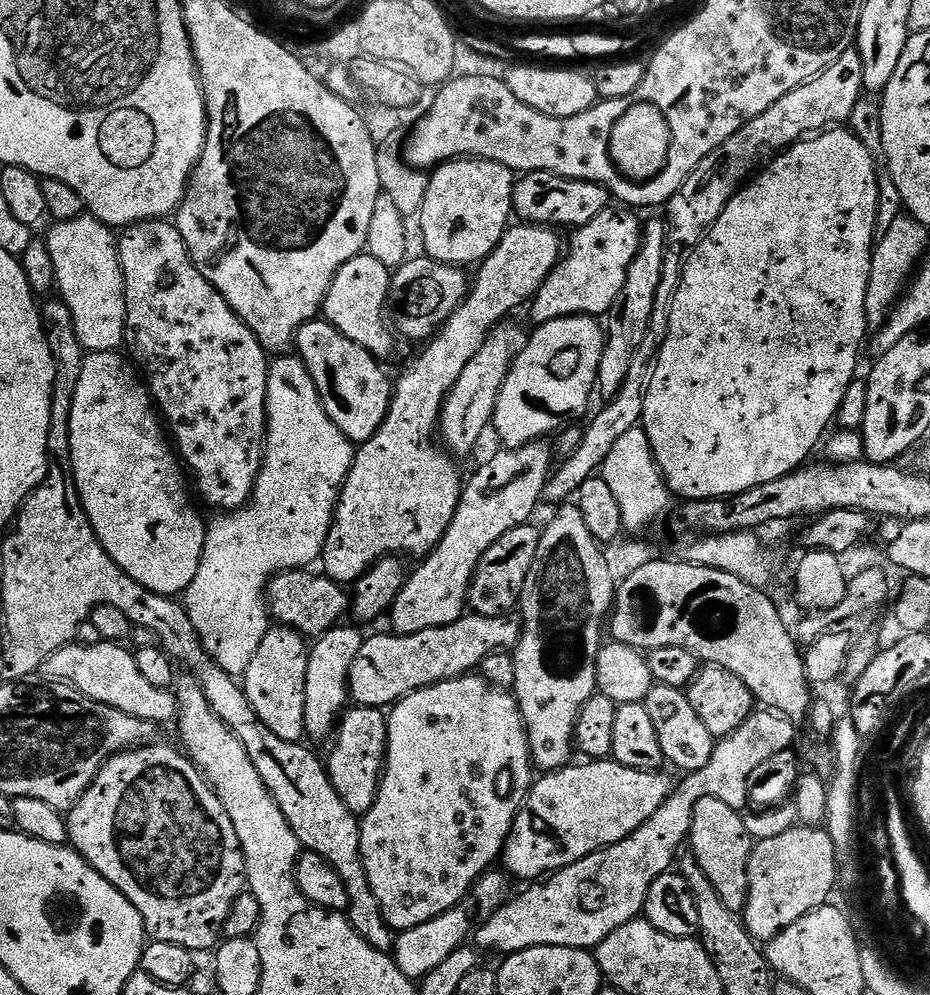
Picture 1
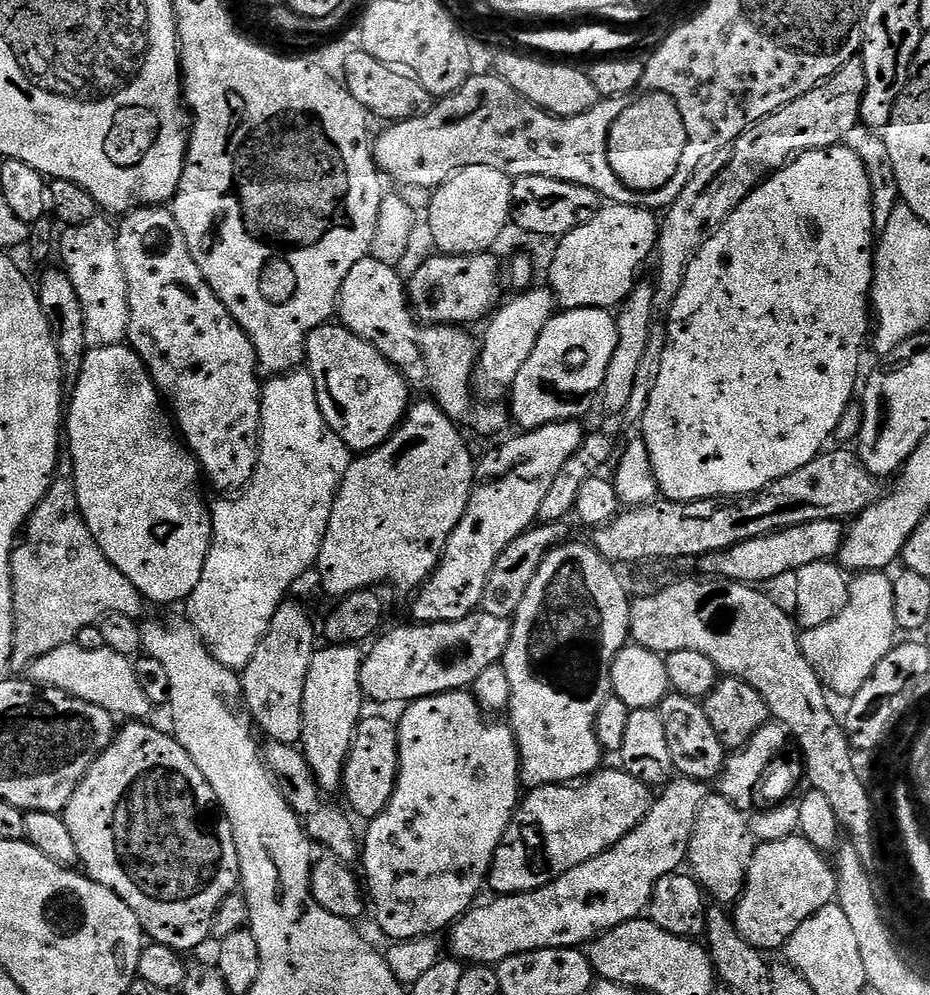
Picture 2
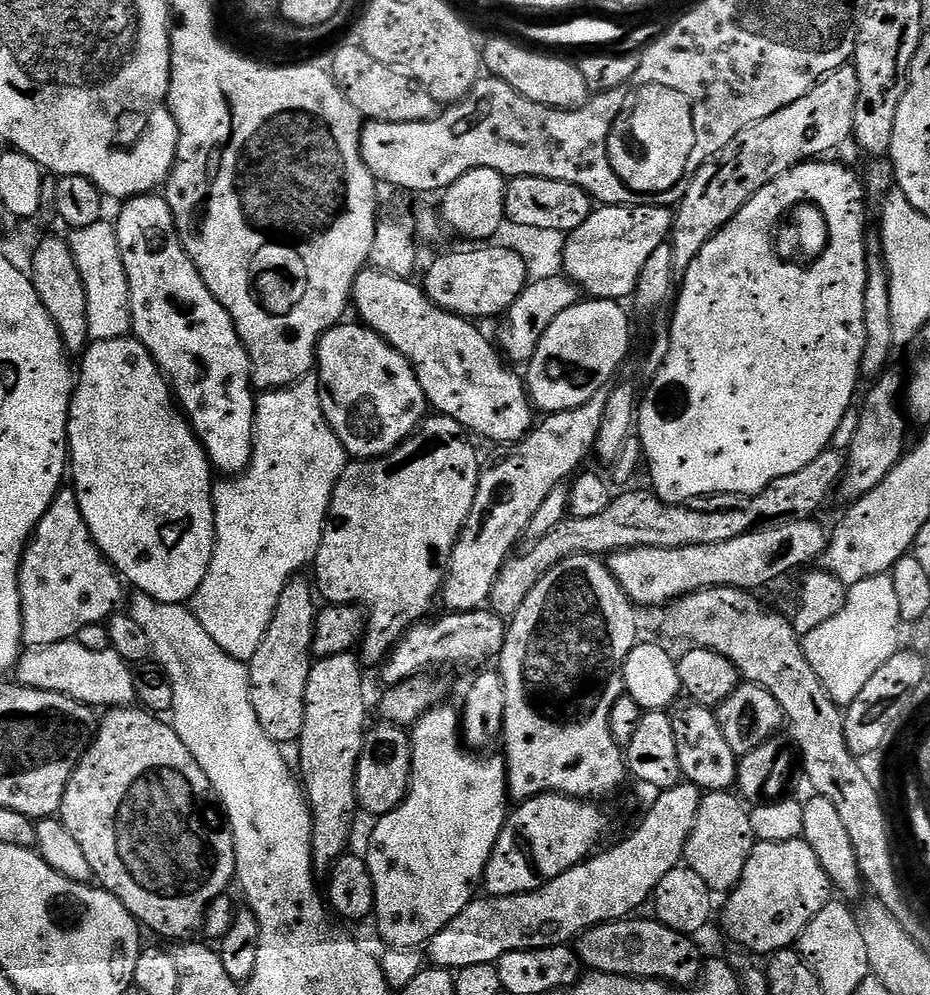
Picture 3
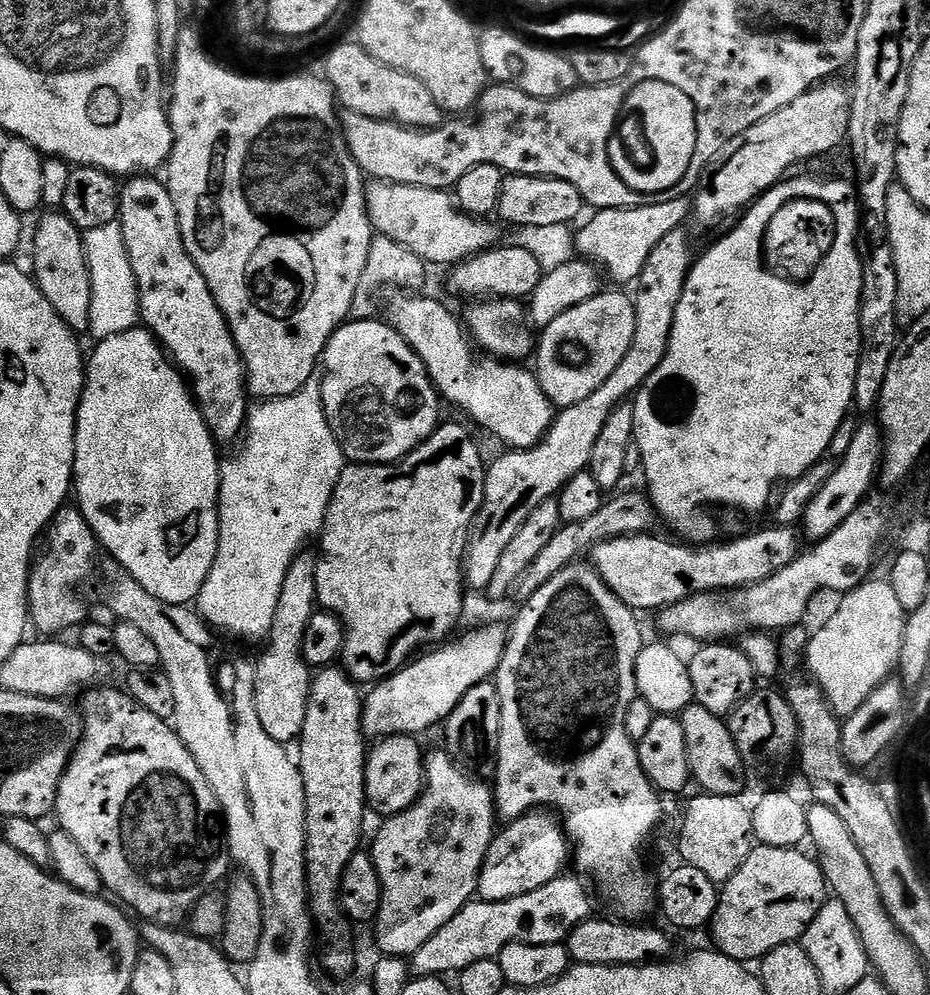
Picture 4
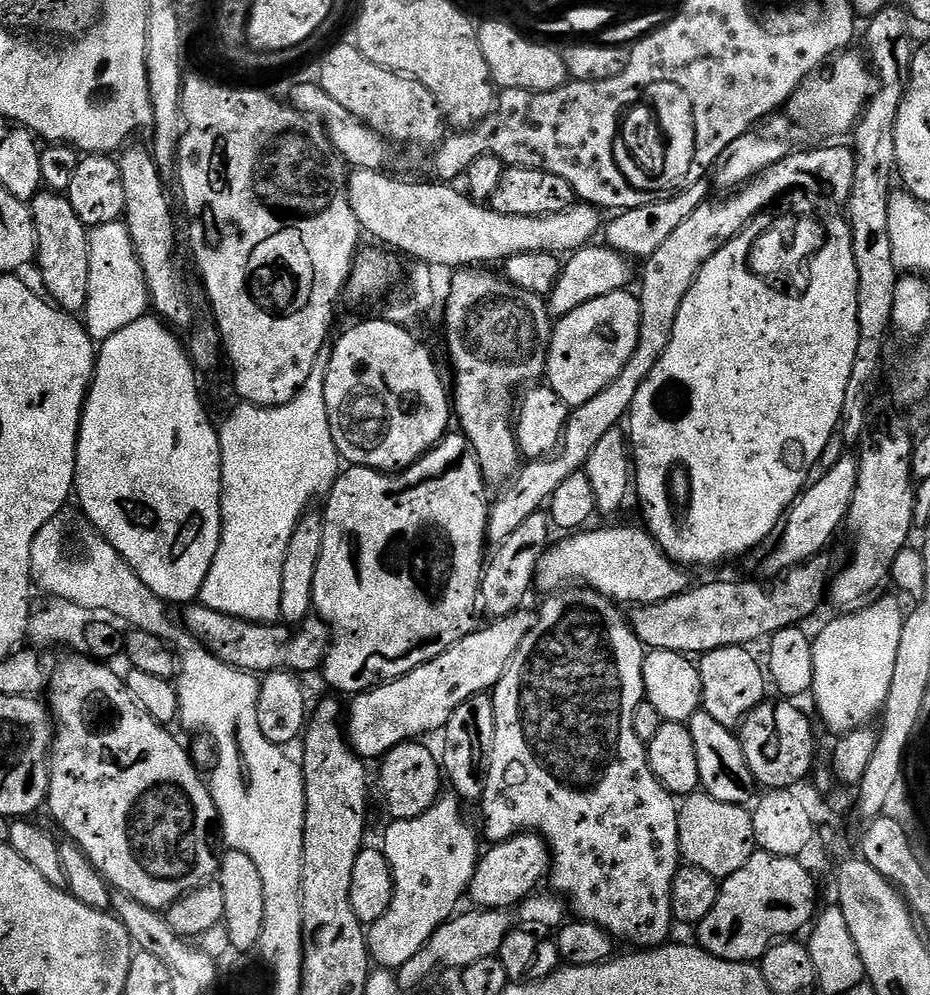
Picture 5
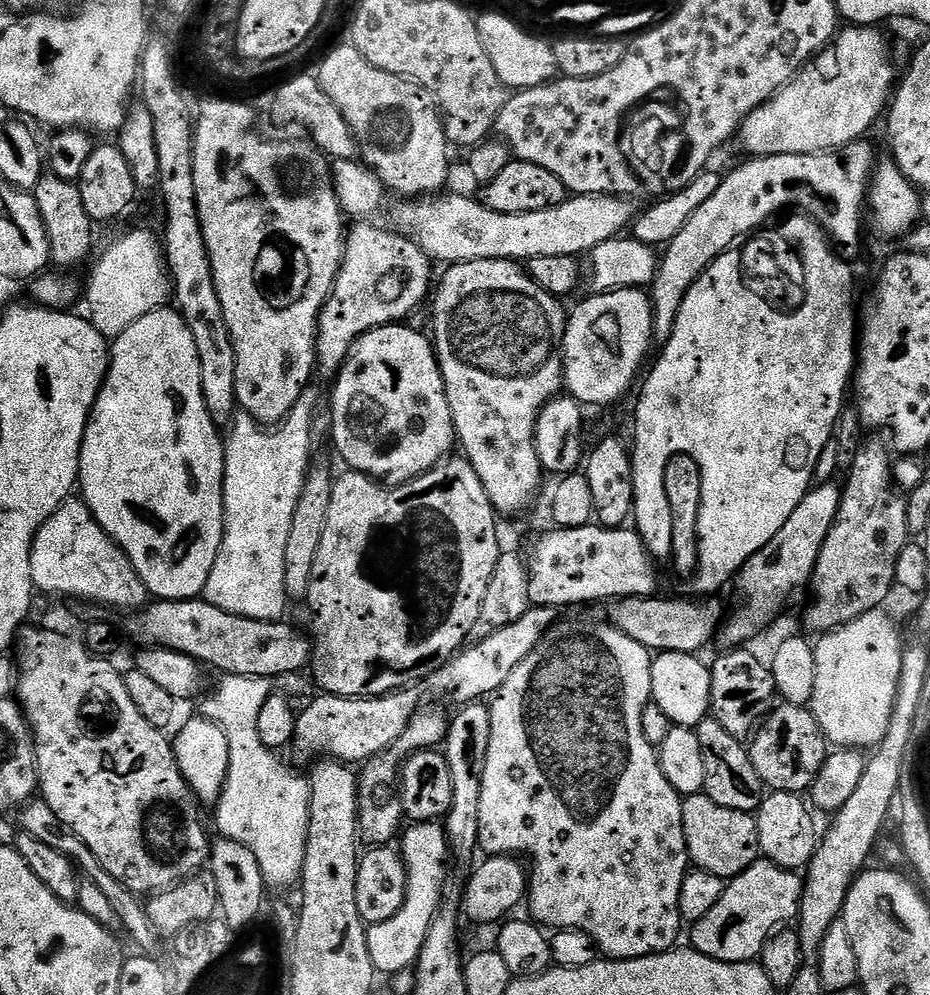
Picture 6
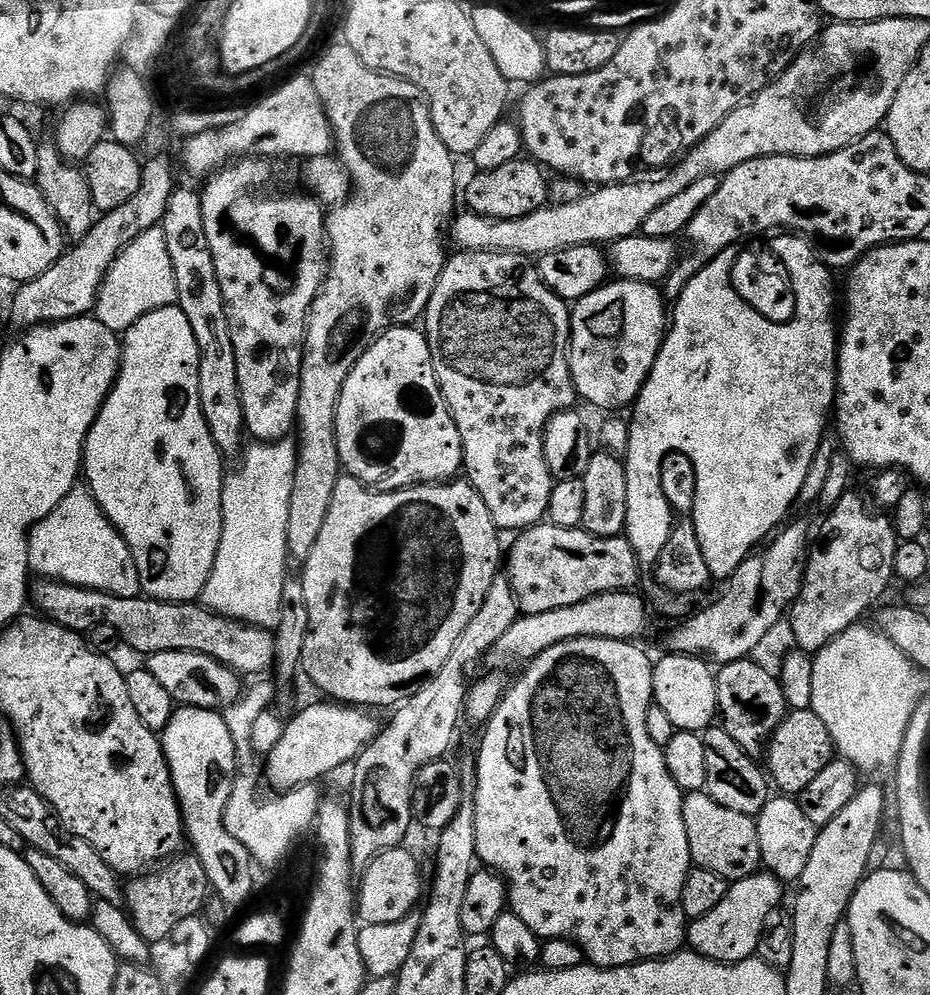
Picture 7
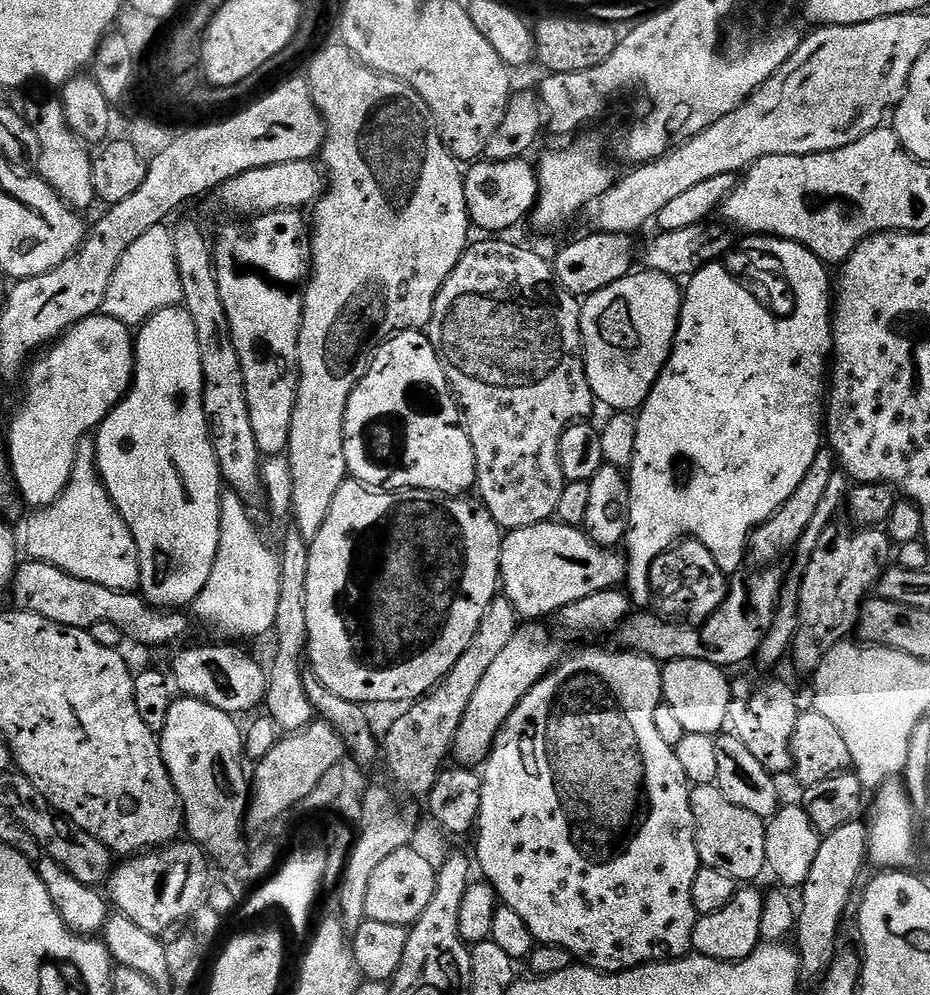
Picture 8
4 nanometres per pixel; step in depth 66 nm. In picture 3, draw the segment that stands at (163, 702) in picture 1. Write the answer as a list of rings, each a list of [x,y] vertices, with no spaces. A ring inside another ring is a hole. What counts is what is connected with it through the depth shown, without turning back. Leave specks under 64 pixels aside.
[[[76,638],[41,648],[28,648],[17,660],[14,669],[15,679],[26,688],[57,692],[100,710],[122,708],[137,703],[132,673],[130,665],[116,652],[109,650],[98,653],[86,650]]]

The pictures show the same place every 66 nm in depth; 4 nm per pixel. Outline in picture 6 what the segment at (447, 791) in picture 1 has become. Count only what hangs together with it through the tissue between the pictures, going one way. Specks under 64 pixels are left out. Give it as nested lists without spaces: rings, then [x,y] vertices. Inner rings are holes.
[[[416,822],[405,827],[398,840],[398,851],[408,867],[406,898],[402,908],[394,918],[386,918],[386,922],[367,925],[366,946],[370,946],[370,962],[374,962],[380,974],[401,972],[415,965],[426,942],[426,934],[430,934],[430,922],[434,922],[440,903],[444,901],[444,889],[449,883],[450,849],[443,823]]]

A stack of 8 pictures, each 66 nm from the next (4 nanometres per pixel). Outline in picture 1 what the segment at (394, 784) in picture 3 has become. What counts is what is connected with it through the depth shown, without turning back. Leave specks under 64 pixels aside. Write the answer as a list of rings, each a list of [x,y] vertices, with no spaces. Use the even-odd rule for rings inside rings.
[[[349,707],[340,717],[335,740],[332,753],[326,756],[328,777],[338,798],[358,818],[363,818],[370,806],[374,806],[388,758],[388,717],[379,708]]]

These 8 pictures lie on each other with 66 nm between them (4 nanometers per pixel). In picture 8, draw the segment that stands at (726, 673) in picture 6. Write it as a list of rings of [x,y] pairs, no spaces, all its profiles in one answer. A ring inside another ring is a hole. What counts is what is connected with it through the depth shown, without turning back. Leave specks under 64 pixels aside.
[[[777,678],[770,679],[769,684],[760,684],[752,692],[752,684],[748,680],[731,681],[730,710],[728,711],[727,727],[731,735],[746,742],[746,750],[766,766],[773,777],[780,778],[783,772],[791,773],[792,739],[794,726],[800,717],[800,710],[796,703],[797,689],[791,683]]]

